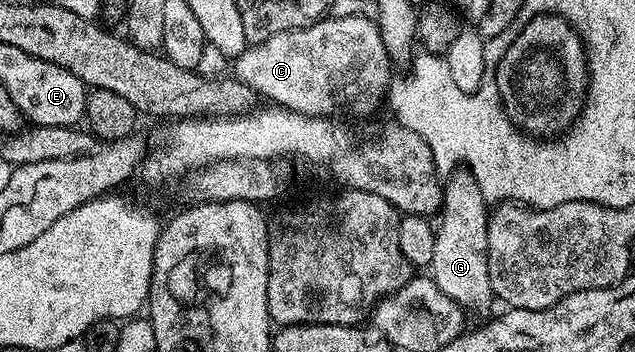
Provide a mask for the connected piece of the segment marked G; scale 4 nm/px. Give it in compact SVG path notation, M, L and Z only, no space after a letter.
M467 166L455 168L447 177L450 178L445 178L443 184L443 205L440 210L442 219L435 230L434 257L430 266L430 275L437 286L459 305L468 309L469 307L484 309L494 301L491 291L491 275L487 265L490 207L474 174Z

